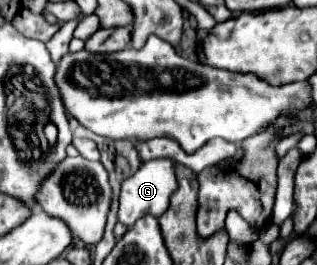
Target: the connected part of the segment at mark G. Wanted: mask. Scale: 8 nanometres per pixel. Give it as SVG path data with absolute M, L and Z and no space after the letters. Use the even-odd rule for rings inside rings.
M172 159L144 161L142 167L122 183L118 221L124 223L126 227L132 227L144 215L160 217L168 209L168 201L170 201L170 195L174 193L174 189L176 189L176 175L174 175L174 161Z

